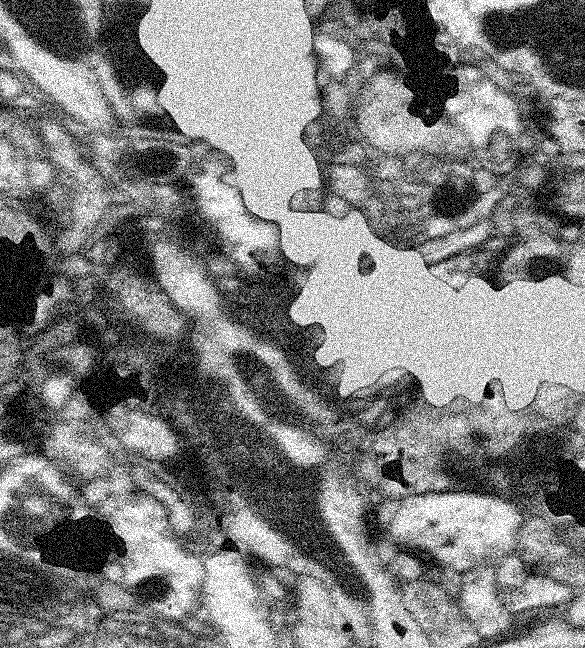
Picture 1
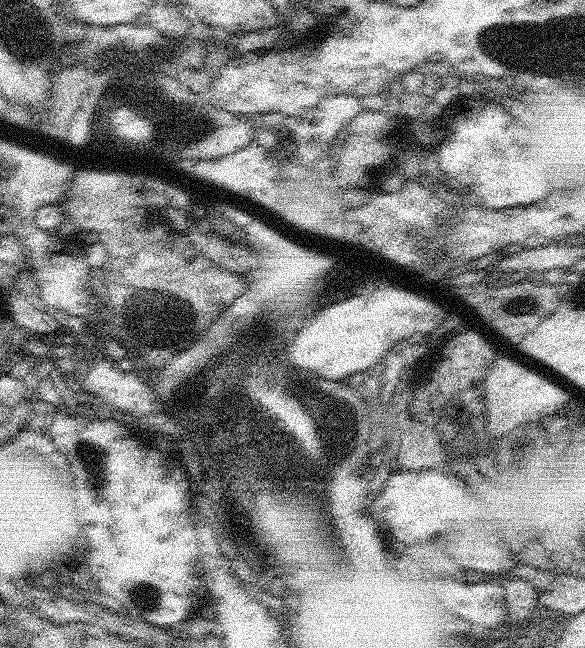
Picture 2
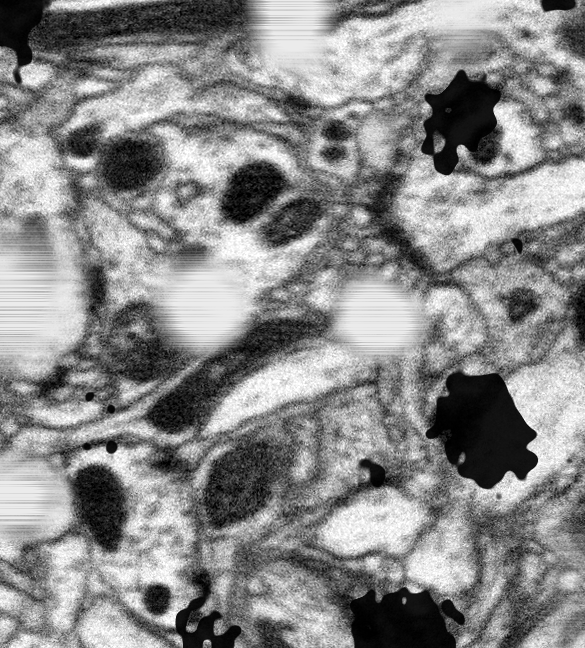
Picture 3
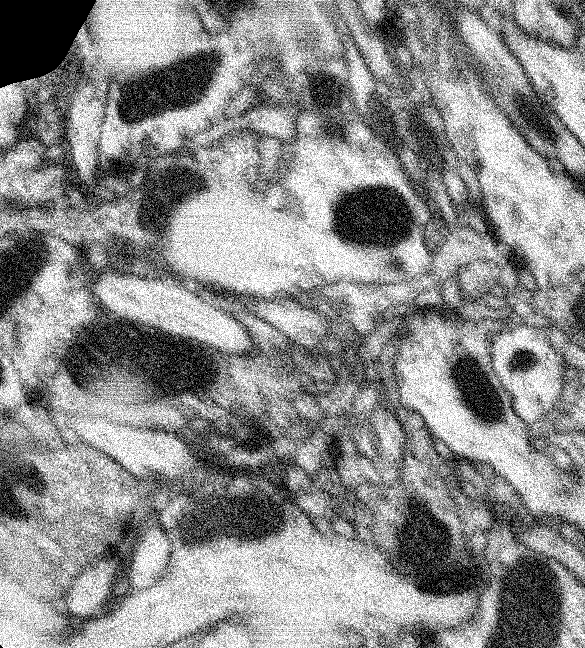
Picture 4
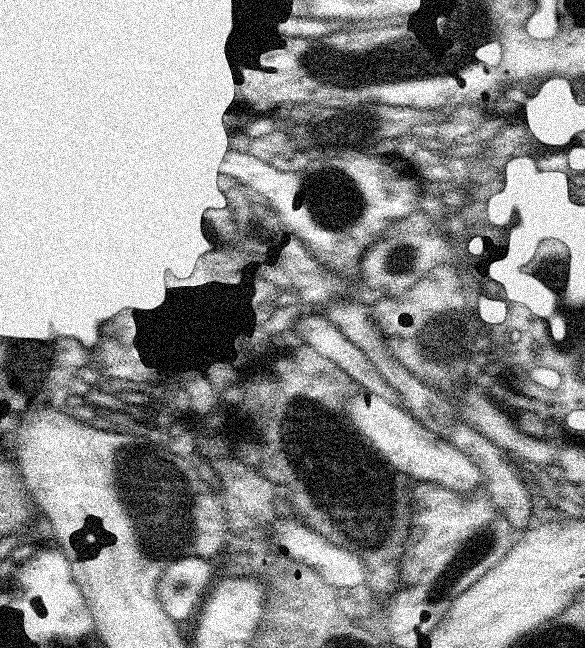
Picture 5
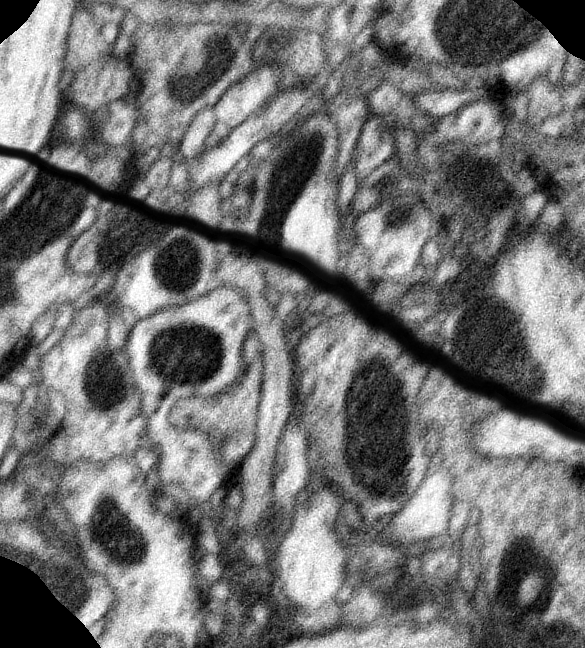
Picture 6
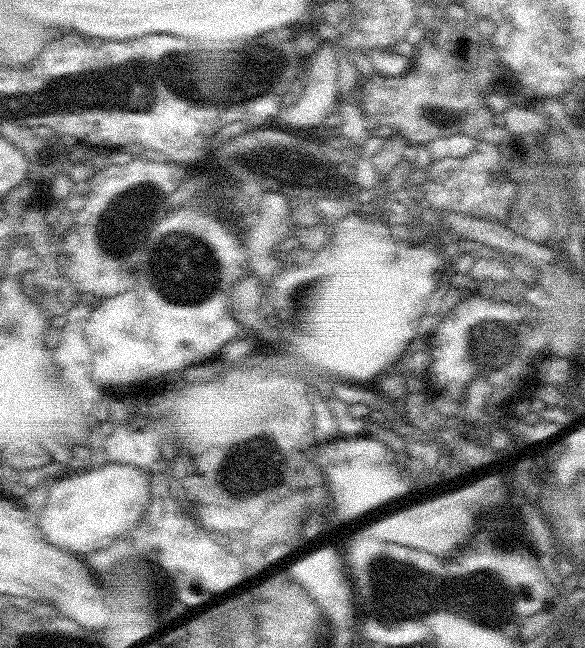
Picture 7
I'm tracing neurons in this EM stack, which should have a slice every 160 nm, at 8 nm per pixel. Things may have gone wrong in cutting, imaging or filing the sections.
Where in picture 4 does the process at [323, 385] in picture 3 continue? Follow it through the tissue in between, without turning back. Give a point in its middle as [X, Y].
[175, 310]

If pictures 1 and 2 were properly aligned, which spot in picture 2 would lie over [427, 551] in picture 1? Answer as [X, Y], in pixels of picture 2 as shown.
[435, 542]

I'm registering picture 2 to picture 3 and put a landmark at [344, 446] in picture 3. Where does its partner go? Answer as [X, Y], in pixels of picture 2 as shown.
[359, 425]

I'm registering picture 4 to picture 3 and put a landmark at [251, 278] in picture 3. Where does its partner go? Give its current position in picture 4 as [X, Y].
[299, 261]

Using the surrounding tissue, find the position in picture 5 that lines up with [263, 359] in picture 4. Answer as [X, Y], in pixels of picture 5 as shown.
[275, 372]

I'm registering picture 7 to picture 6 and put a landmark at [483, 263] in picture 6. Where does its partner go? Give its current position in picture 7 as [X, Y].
[496, 443]

